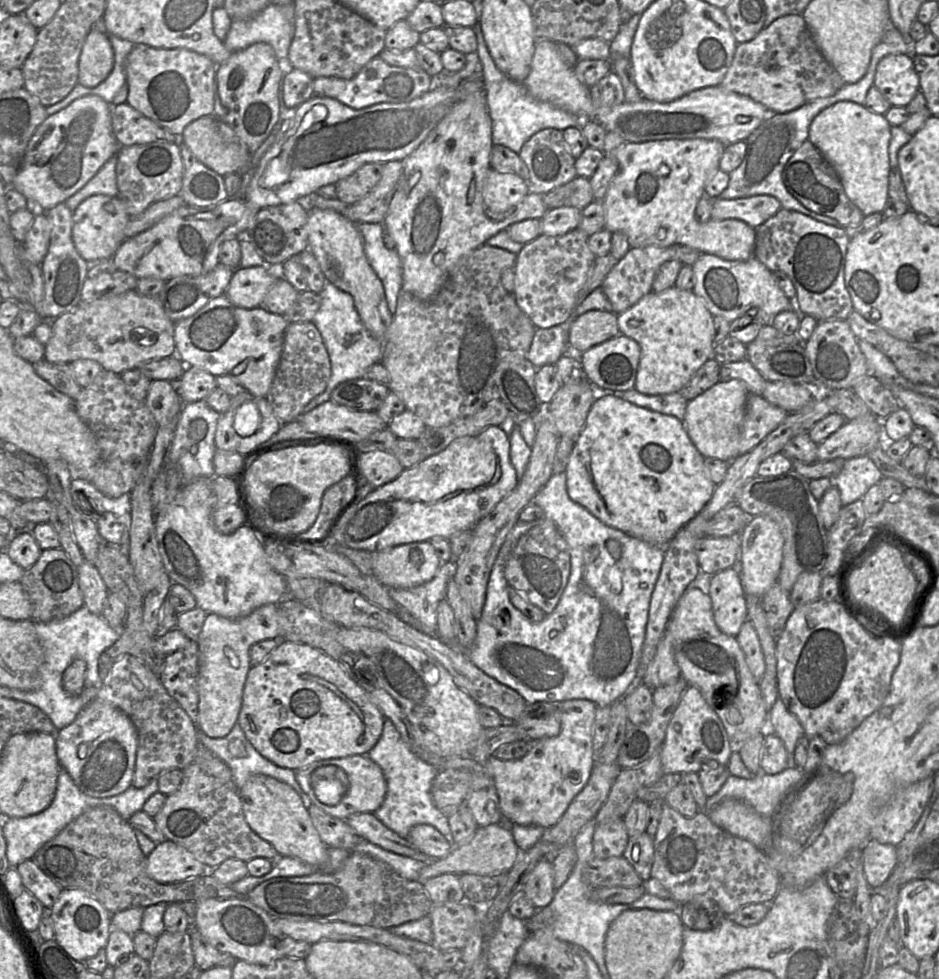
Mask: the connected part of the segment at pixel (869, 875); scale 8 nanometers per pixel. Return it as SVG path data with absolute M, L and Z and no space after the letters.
M870 839L863 849L862 859L864 874L872 891L881 888L898 863L896 846Z

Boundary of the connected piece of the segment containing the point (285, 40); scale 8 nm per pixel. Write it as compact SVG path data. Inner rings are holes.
M293 3L286 6L271 4L254 18L232 20L223 43L232 52L265 42L272 46L278 62L285 68L294 31Z

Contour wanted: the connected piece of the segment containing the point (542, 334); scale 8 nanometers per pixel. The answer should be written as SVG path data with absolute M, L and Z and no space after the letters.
M572 314L568 320L550 328L537 328L526 358L538 369L545 365L554 365L567 351L567 328L572 323Z

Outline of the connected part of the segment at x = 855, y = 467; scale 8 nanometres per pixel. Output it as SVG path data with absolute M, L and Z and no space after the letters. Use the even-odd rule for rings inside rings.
M859 456L844 461L842 470L831 480L840 493L842 506L862 499L874 484L878 484L882 474L867 456Z

